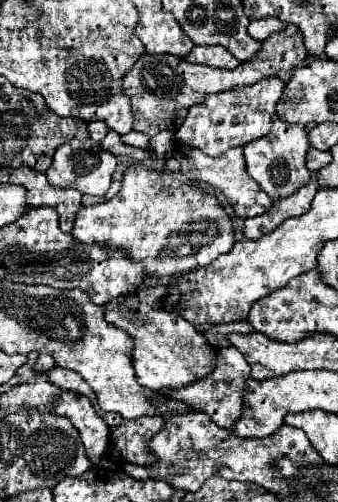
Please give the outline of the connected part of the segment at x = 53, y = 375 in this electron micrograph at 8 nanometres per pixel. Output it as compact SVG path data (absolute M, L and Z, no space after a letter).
M54 366L54 368L48 372L48 380L50 380L52 384L60 386L60 388L74 390L74 392L80 392L80 394L88 396L88 398L90 398L90 402L92 402L92 406L94 406L94 410L96 410L96 412L100 412L100 408L98 408L98 404L96 404L96 396L94 396L94 392L92 392L92 388L88 388L88 384L84 384L84 380L82 380L76 372L72 372L72 370L62 370L60 366Z

